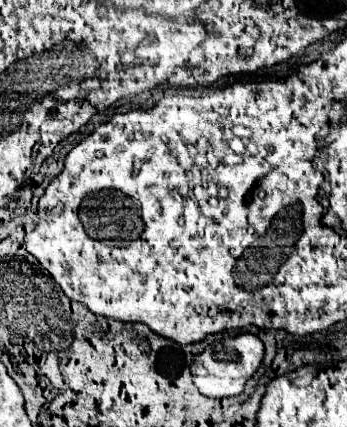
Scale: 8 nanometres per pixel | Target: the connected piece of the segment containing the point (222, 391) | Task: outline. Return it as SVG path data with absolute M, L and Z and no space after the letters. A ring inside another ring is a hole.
M238 334L226 340L218 340L202 354L194 358L192 364L192 378L198 390L208 398L230 398L238 396L244 390L244 384L252 378L252 374L262 366L264 358L264 344L256 334Z

